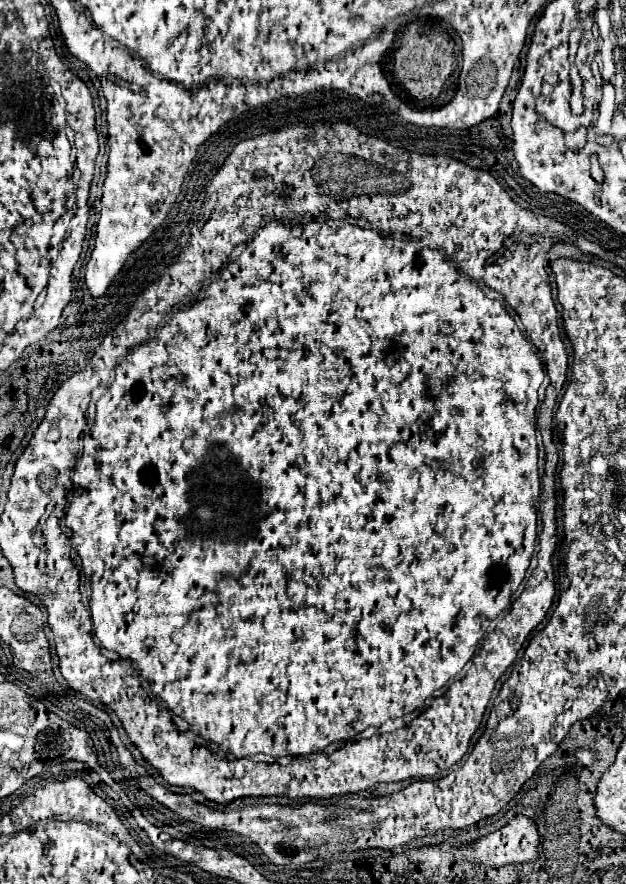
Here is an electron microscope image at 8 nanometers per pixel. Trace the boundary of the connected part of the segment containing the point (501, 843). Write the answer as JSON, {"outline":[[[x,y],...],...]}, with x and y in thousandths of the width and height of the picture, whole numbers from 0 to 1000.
{"outline":[[[826,923],[800,939],[752,957],[740,957],[740,971],[778,980],[835,977],[858,971],[858,955],[861,943],[855,930],[848,930],[842,923]]]}

